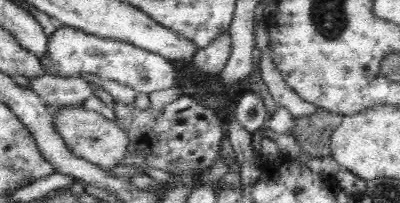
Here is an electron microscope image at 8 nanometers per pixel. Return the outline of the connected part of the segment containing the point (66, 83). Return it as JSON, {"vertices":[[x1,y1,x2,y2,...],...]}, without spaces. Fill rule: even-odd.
{"vertices":[[44,74,42,77,23,79,23,83,32,88,52,110,62,112,64,108,82,108,84,102,93,94,95,84,78,76,54,76]]}

